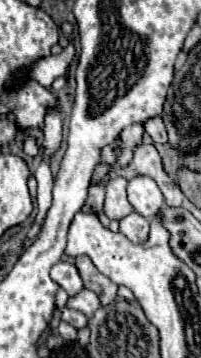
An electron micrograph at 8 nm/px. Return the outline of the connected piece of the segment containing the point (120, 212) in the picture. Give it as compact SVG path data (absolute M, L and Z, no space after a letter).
M113 178L107 184L107 196L105 196L105 216L109 220L123 220L125 216L129 216L133 212L133 206L127 202L125 196L125 186L127 180L123 178Z

